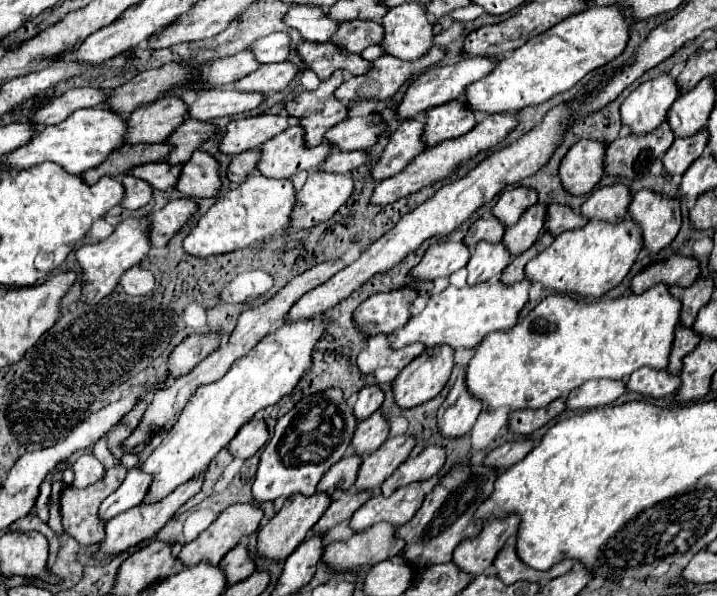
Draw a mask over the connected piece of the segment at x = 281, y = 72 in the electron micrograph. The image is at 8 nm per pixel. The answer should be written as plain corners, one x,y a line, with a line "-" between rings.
278,62
278,64
266,64
248,74
246,78
238,80
234,88
238,92
278,92
288,86
288,82
296,76
298,68
290,62

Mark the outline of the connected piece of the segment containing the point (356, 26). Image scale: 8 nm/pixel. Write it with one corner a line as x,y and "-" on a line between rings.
366,20
344,22
342,26
338,26
338,30
330,38
332,44
354,54
360,54
366,46
378,44
380,40
382,40
382,26
372,20
370,22

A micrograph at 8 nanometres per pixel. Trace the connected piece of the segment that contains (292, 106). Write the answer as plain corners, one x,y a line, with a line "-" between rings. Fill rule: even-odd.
336,70
334,76
322,80
320,86
312,92
302,92
286,102
284,110
288,116
300,118
300,126
304,130
304,142
308,148
322,144
322,136
334,124
348,116
346,106
342,106
334,98
334,90
342,82
342,70

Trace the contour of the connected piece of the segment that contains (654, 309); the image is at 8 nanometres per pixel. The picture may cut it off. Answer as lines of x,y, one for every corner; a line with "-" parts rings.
654,284
642,294
600,300
584,300
570,294
550,294
520,324
504,332
490,332
478,344
466,370
468,390
478,396
488,410
506,404
514,410
544,408
556,398
566,398
574,388
592,378
624,380
642,366
666,368
680,308
682,302
668,292
666,284

